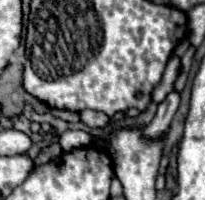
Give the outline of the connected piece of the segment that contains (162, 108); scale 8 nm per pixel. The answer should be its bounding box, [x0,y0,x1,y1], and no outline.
[144,88,180,138]

